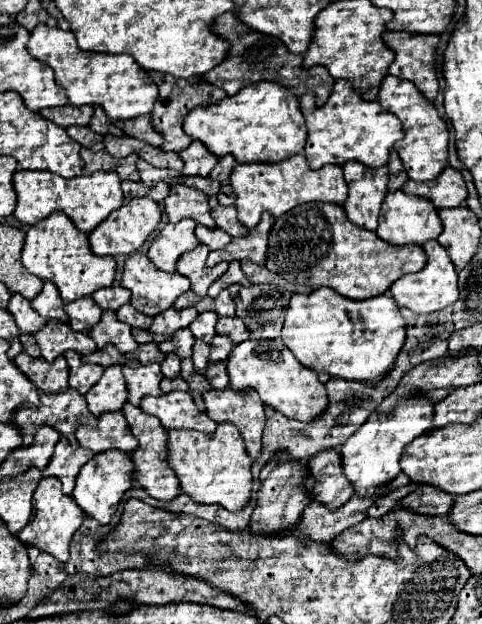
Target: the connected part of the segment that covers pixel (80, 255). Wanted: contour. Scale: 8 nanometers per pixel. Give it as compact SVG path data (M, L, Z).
M53 213L51 217L45 217L43 221L31 225L25 235L21 261L29 273L37 275L43 281L55 283L65 303L87 297L95 293L95 289L111 287L117 271L115 259L93 255L93 251L89 249L87 233L75 229L73 221L69 217L63 217L63 213Z

